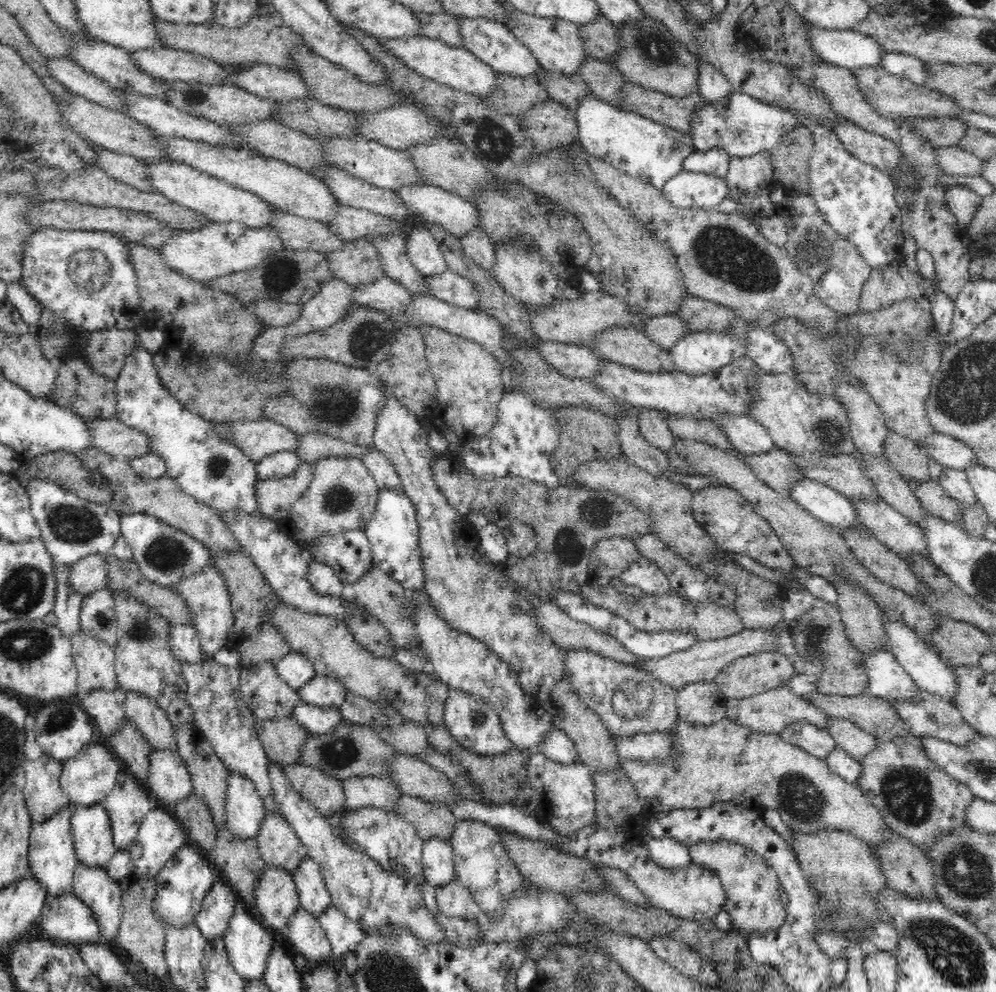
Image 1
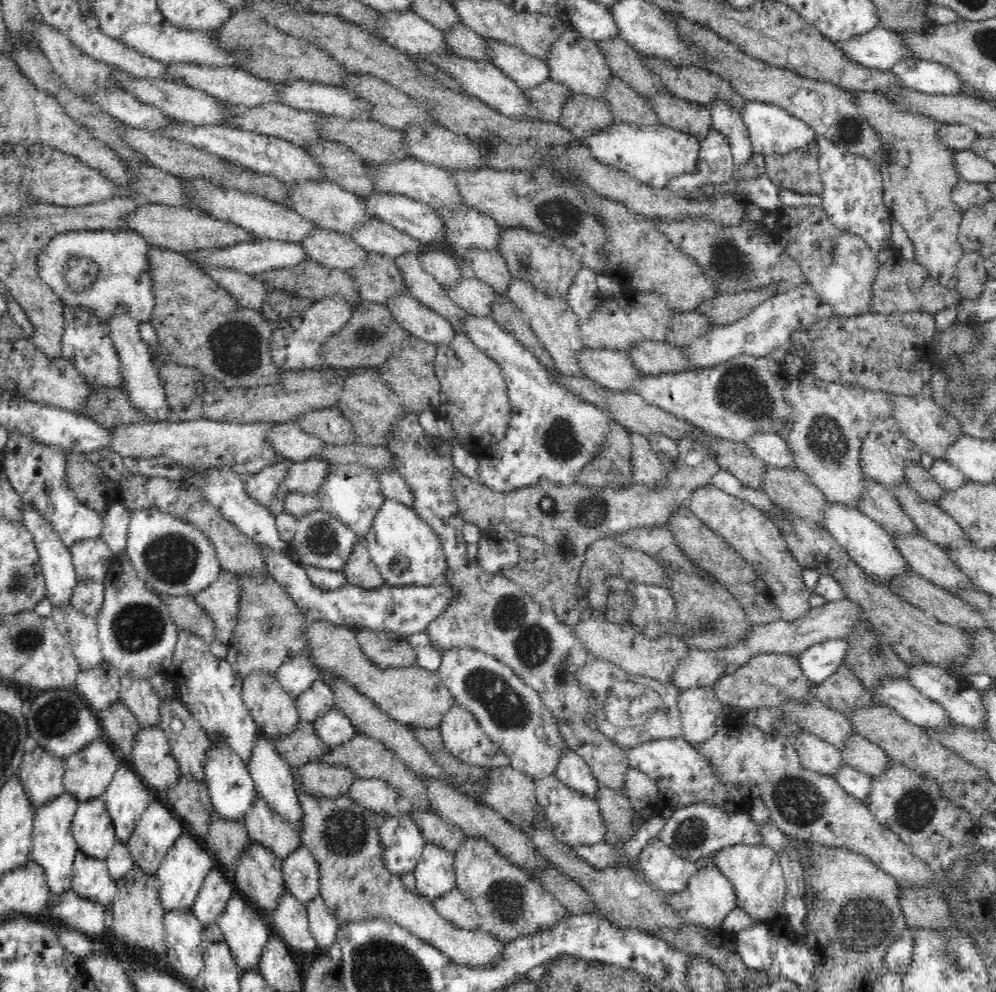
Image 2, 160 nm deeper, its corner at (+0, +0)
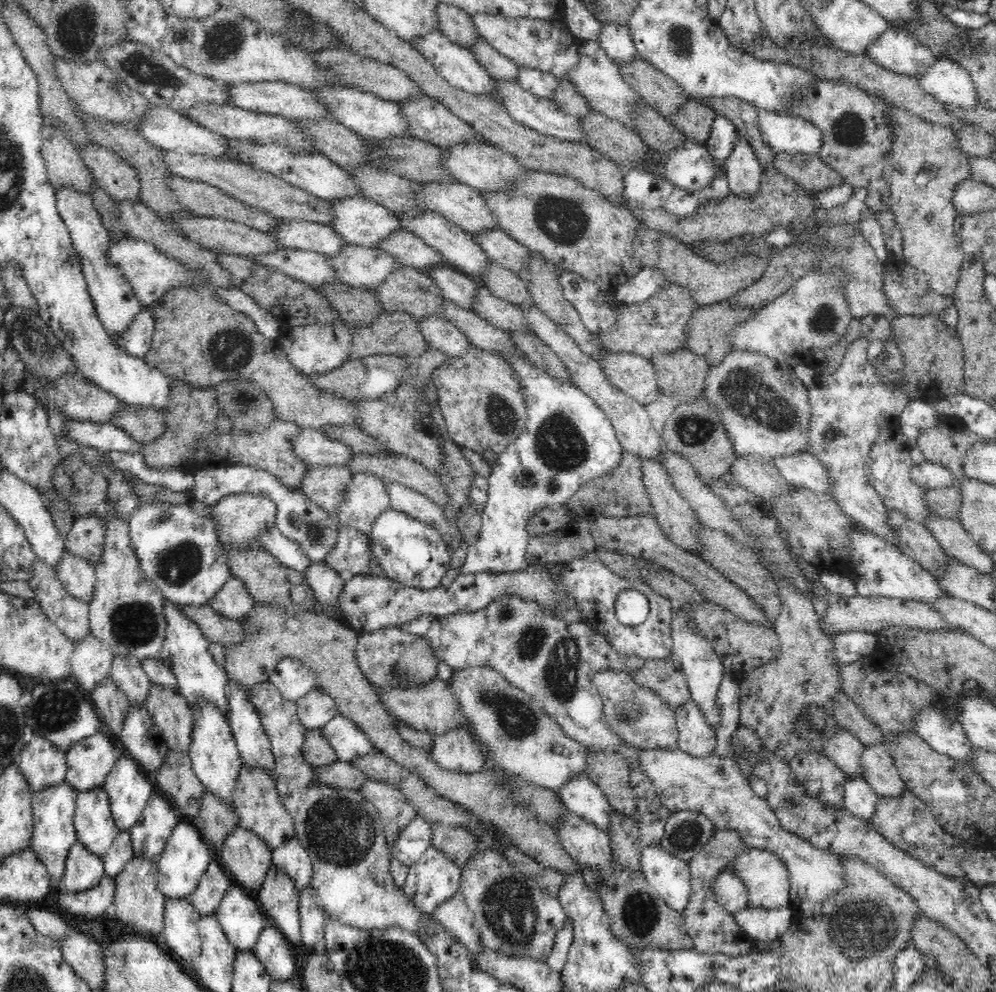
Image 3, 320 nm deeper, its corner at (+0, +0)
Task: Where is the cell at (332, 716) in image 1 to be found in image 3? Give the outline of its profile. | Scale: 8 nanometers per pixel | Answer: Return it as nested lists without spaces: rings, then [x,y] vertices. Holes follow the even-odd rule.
[[[340,714],[330,719],[321,728],[323,735],[330,742],[338,761],[349,762],[355,758],[366,757],[375,752],[368,735],[356,726],[354,721]]]

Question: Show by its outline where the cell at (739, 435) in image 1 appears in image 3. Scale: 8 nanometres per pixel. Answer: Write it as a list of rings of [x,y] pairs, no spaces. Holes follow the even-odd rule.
[[[808,451],[782,456],[773,462],[789,485],[807,488],[816,494],[832,492],[828,469],[824,468],[824,464]]]

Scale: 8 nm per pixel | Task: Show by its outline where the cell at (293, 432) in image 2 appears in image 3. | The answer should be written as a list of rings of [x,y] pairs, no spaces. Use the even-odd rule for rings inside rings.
[[[302,428],[294,438],[294,453],[309,467],[315,465],[348,467],[355,452],[344,443],[326,437],[324,431]]]

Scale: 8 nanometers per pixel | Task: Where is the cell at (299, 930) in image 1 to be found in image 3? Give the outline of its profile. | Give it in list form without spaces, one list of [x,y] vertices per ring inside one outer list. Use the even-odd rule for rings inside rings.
[[[274,863],[270,865],[262,888],[255,892],[262,914],[282,931],[288,942],[302,944],[299,915],[299,891],[294,881]]]

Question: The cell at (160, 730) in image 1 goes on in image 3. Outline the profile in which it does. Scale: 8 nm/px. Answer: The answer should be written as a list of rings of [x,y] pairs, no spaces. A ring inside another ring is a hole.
[[[113,656],[111,680],[128,697],[131,705],[145,705],[152,683],[134,656]]]

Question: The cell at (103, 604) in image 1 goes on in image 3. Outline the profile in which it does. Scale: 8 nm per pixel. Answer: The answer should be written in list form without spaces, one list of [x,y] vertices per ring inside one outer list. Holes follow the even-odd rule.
[[[64,549],[60,562],[57,562],[55,566],[55,571],[66,590],[72,596],[84,602],[92,600],[97,576],[95,566],[88,559],[72,554],[72,551],[68,551],[68,549]]]

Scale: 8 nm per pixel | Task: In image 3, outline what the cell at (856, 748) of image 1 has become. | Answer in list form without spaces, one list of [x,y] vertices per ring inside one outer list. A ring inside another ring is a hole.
[[[884,744],[866,747],[860,767],[865,781],[878,798],[898,798],[906,789],[889,748]]]

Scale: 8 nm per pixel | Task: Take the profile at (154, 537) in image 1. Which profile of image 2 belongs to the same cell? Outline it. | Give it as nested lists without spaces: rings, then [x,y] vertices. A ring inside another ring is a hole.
[[[158,509],[133,510],[126,553],[138,576],[156,593],[194,596],[214,584],[221,566],[214,545],[194,524]]]

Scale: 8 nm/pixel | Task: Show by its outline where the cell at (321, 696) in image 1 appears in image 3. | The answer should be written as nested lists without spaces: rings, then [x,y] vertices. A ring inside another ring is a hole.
[[[319,689],[312,690],[296,702],[297,715],[307,730],[318,730],[338,715],[335,700]]]

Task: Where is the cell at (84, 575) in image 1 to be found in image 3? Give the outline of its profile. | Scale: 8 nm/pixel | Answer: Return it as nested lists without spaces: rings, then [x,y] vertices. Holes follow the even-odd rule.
[[[98,514],[78,515],[74,517],[65,548],[95,566],[102,554],[104,539],[104,521]]]

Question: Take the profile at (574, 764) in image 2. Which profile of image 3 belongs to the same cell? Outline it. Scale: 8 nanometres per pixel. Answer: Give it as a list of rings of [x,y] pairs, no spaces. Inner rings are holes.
[[[586,773],[570,778],[558,793],[567,810],[604,832],[610,830],[611,804]]]

